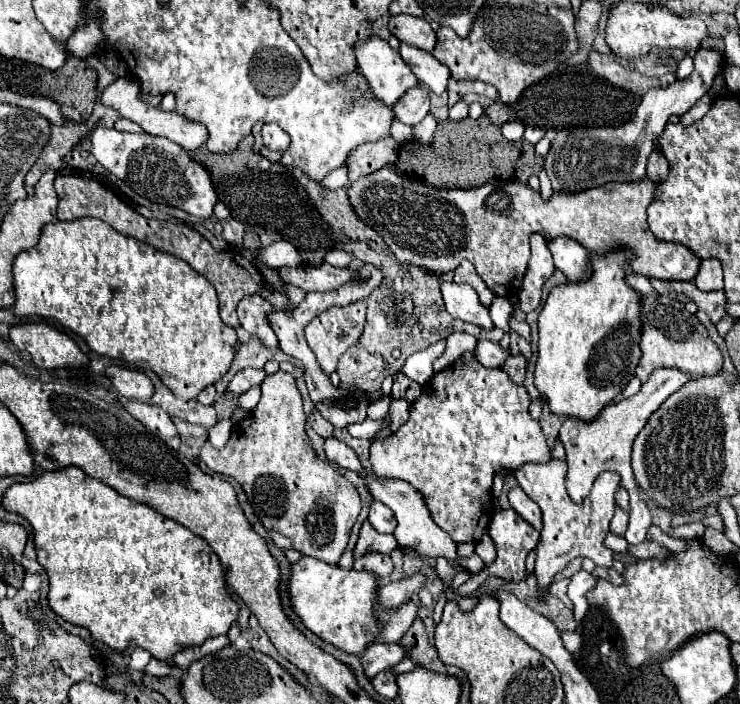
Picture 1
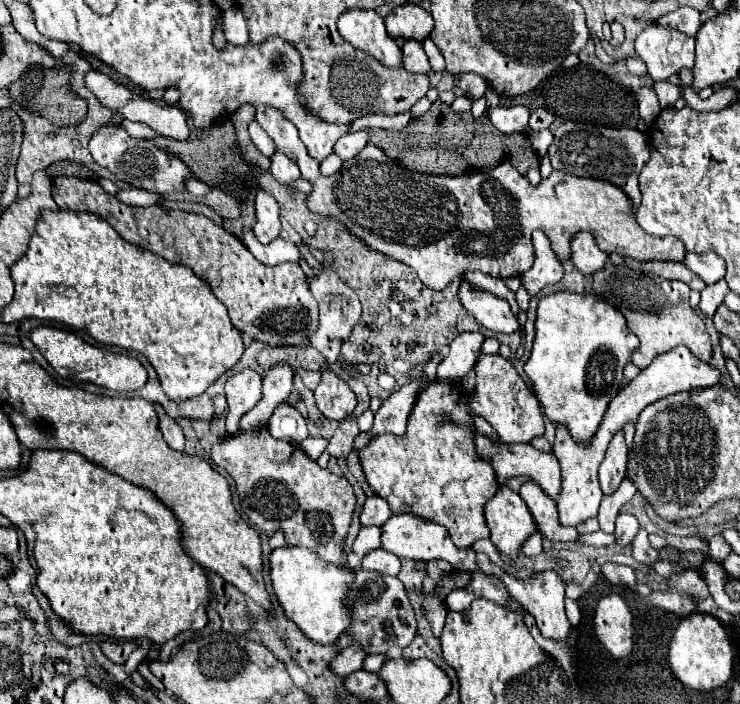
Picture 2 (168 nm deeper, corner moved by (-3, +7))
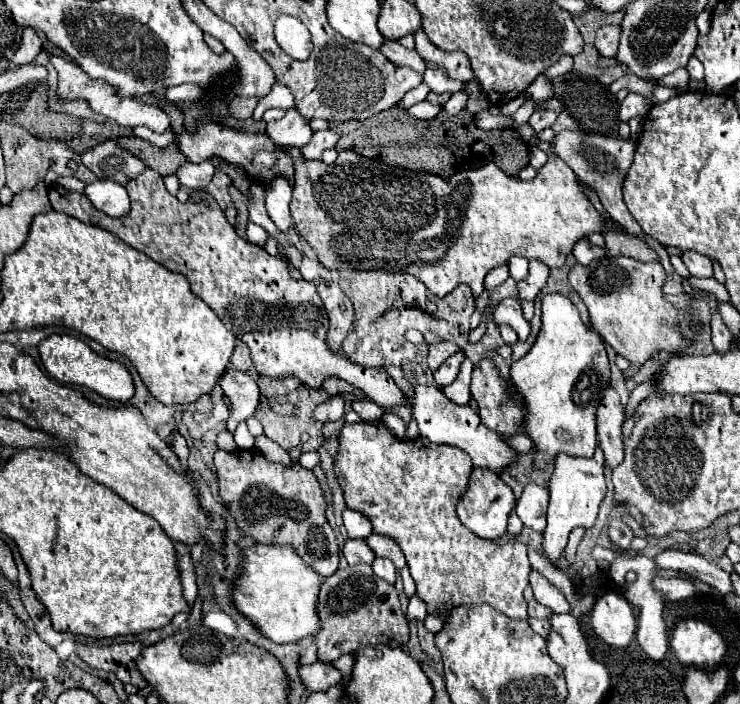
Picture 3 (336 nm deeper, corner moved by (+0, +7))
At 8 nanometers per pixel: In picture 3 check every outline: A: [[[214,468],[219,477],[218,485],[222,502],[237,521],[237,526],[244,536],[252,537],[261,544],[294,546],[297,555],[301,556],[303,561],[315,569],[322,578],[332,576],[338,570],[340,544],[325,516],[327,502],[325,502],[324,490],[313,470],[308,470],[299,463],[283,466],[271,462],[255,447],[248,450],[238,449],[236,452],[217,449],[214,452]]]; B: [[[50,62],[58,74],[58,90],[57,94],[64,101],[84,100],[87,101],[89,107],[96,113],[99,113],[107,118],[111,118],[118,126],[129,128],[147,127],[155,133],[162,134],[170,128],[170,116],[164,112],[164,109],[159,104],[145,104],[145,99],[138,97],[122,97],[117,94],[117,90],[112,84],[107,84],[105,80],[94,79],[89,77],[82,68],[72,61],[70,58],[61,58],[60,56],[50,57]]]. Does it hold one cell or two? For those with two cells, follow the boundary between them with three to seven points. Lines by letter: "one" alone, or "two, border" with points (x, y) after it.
A: one
B: one

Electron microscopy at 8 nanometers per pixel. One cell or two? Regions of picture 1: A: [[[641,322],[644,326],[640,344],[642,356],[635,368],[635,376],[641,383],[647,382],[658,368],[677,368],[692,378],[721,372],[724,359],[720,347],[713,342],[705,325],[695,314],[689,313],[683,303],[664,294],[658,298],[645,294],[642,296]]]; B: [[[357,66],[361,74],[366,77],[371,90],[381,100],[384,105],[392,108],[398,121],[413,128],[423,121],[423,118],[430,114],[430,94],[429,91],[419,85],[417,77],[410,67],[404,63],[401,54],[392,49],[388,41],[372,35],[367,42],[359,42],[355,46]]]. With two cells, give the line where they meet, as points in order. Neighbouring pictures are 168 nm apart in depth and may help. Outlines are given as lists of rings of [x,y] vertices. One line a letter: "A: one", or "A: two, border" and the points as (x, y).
A: one
B: two, border (418, 85), (410, 88), (391, 107)

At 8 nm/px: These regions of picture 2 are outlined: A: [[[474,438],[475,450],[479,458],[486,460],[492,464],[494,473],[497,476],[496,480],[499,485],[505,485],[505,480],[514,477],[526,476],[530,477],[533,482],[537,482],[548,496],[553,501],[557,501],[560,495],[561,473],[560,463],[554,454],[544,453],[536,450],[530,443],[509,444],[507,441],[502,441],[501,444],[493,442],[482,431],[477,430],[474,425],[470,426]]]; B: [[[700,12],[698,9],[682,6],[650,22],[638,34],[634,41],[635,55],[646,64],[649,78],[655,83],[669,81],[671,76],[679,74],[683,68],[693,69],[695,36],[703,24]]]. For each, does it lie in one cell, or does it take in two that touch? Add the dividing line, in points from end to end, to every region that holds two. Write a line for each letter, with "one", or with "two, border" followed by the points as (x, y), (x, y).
A: one
B: two, border (657, 20), (660, 24), (679, 29), (694, 37)

